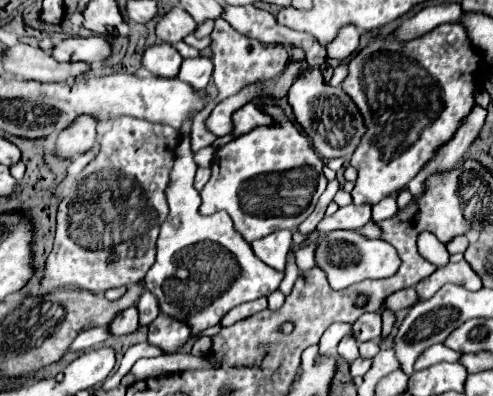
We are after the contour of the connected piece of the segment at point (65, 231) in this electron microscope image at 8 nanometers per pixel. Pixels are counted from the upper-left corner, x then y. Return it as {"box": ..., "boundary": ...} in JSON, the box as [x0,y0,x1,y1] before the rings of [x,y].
{"box":[38,116,180,294],"boundary":[[[130,116],[116,118],[100,138],[96,158],[82,170],[74,190],[58,206],[54,248],[46,258],[38,294],[66,286],[104,292],[142,280],[156,258],[160,224],[168,218],[166,188],[180,134],[172,126]]]}

